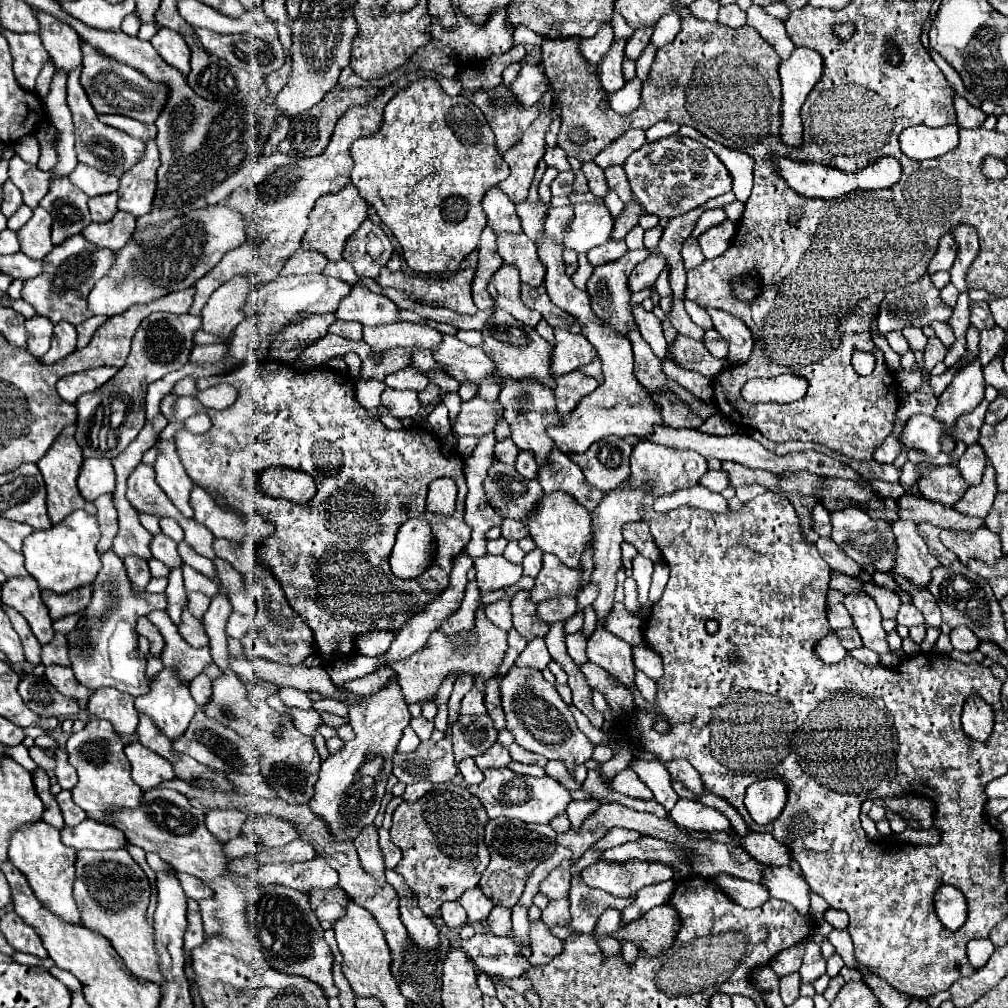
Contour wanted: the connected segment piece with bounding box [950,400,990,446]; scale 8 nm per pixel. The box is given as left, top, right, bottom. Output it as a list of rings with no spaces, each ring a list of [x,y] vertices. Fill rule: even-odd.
[[[982,400],[970,414],[964,414],[956,426],[950,430],[950,434],[954,434],[956,440],[962,440],[966,446],[974,444],[978,440],[978,434],[980,434],[980,428],[984,424],[984,414],[986,414],[986,408],[988,408],[988,400]]]

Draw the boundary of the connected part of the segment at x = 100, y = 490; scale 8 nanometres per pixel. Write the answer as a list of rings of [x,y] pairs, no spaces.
[[[94,458],[84,460],[78,476],[78,488],[88,502],[94,502],[98,496],[106,492],[114,492],[114,482],[116,474],[110,460],[94,460]]]

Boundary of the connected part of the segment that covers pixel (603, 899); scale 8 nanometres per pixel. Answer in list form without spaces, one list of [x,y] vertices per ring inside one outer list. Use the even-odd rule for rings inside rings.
[[[580,874],[572,876],[572,890],[570,890],[570,912],[572,912],[572,922],[570,926],[578,932],[594,932],[596,918],[606,910],[606,908],[616,908],[624,910],[636,900],[636,896],[630,898],[614,898],[606,892],[594,890],[582,882]]]

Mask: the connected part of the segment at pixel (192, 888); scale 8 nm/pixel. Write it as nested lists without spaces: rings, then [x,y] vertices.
[[[180,872],[176,876],[178,876],[178,880],[180,880],[180,884],[182,884],[188,898],[202,900],[202,898],[212,898],[214,896],[212,888],[208,888],[202,880],[198,880],[198,878],[190,876],[190,874],[180,874]]]

